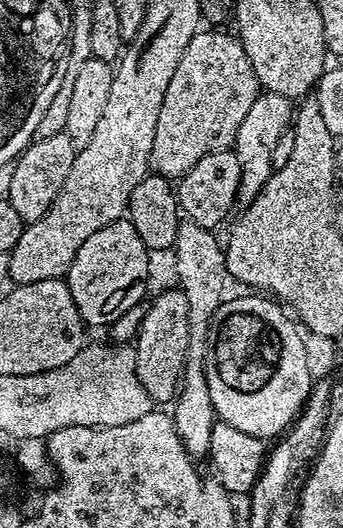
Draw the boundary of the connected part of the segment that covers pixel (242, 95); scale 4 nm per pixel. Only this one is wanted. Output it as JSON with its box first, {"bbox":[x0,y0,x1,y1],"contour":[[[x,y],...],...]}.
{"bbox":[151,32,261,182],"contour":[[[196,32],[194,38],[190,38],[190,46],[186,46],[186,54],[182,54],[182,62],[178,62],[178,70],[174,70],[174,78],[170,78],[166,98],[162,98],[162,111],[158,114],[158,127],[154,130],[152,143],[151,171],[176,182],[194,170],[206,154],[229,151],[235,145],[238,126],[242,126],[250,106],[254,106],[254,98],[258,98],[261,91],[250,58],[246,58],[246,50],[233,33],[231,36],[228,32]]]}

